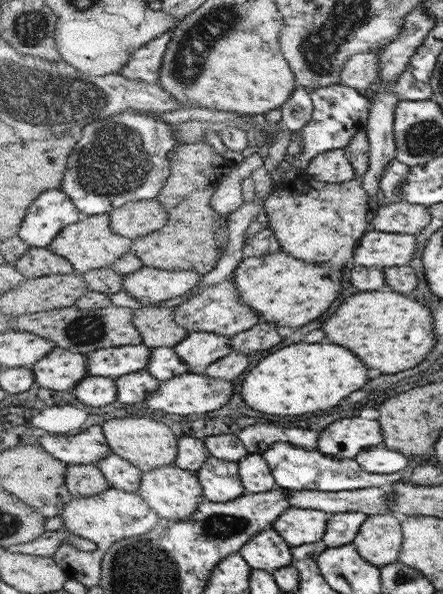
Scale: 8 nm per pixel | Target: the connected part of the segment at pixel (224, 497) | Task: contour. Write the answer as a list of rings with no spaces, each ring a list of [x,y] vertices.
[[[209,456],[195,473],[203,487],[205,501],[224,503],[245,494],[237,463]]]

